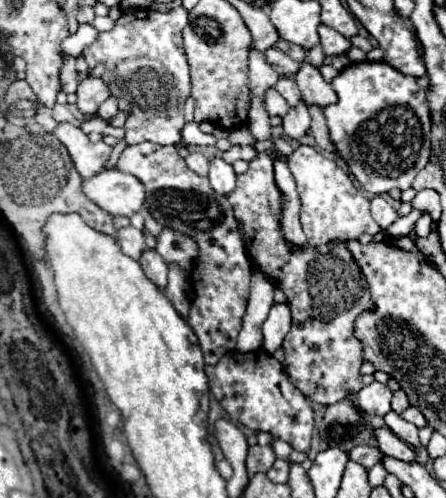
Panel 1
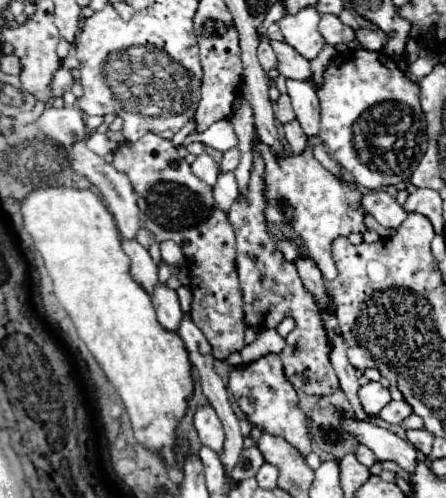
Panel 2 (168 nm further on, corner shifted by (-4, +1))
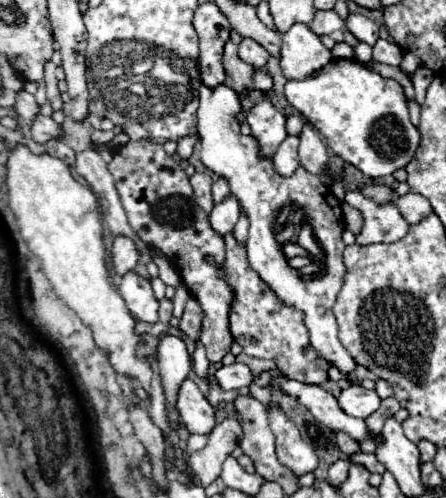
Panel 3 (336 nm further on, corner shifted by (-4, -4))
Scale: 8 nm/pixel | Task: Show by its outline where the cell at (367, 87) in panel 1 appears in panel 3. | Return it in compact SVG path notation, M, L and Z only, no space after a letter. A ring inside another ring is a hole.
M332 60L312 78L286 82L284 96L324 136L332 152L336 152L340 158L356 166L364 176L372 180L388 176L398 168L404 168L412 160L420 144L418 128L412 126L408 116L408 102L402 92L402 86L392 78L382 78L380 74L368 70L358 60Z

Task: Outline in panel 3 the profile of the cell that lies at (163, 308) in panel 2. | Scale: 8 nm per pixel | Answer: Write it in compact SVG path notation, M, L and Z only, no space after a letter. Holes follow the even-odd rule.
M164 336L158 346L158 360L160 360L160 376L166 390L166 400L170 404L170 422L176 426L178 422L178 386L190 372L190 356L186 352L186 344L178 336Z

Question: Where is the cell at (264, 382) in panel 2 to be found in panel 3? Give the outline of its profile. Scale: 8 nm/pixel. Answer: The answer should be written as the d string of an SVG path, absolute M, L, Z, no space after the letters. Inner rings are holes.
M274 404L268 408L268 414L270 414L270 428L276 436L278 460L286 468L290 468L296 476L314 472L318 468L318 456L308 444L304 444L298 428Z

